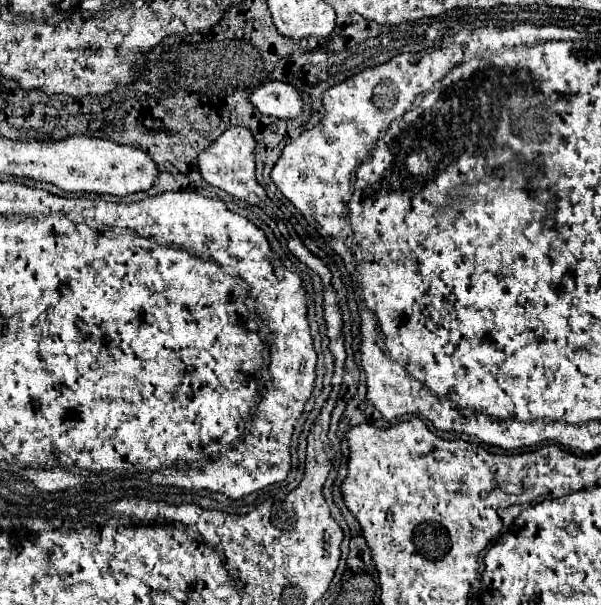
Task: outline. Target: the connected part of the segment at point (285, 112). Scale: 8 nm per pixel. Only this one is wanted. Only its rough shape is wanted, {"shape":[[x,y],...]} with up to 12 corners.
{"shape":[[266,82],[250,102],[268,116],[292,120],[300,92],[288,82]]}

